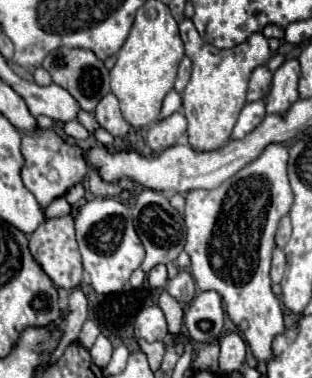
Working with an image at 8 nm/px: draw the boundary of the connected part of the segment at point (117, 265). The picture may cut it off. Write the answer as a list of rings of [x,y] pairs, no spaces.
[[[95,197],[81,207],[75,219],[75,233],[79,251],[83,257],[83,269],[91,277],[91,285],[97,293],[117,293],[125,287],[131,273],[143,261],[143,245],[135,233],[129,209],[111,197]]]

